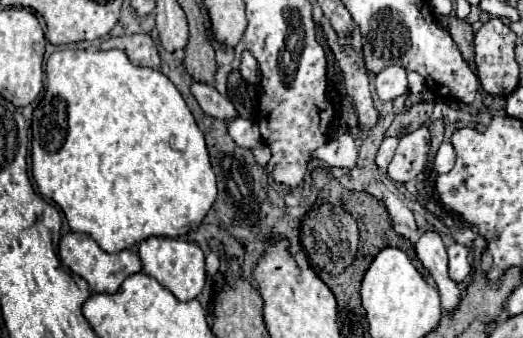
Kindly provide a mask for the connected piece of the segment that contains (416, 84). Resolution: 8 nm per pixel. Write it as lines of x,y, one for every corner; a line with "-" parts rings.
409,71
407,79
409,79
409,91
411,93
423,93
425,91
425,79
419,73

